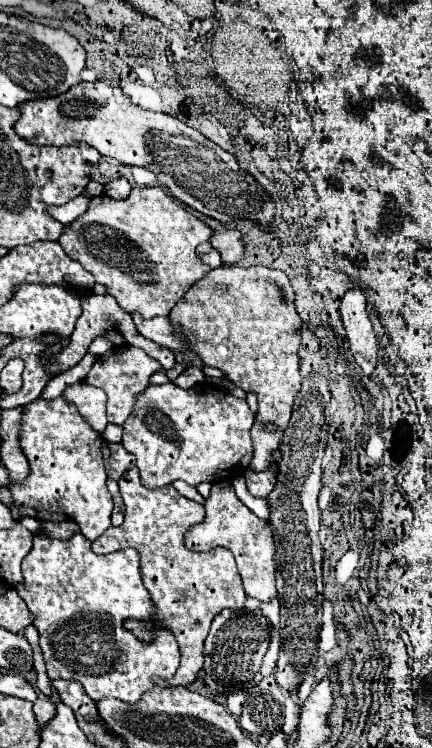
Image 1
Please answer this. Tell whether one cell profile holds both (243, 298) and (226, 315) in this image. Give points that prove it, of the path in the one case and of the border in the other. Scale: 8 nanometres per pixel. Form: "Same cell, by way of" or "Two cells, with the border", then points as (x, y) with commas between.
Same cell, by way of (235, 307)

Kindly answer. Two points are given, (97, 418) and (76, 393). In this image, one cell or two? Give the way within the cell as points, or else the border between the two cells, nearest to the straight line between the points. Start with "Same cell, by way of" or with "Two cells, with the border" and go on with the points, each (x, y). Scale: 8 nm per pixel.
Same cell, by way of (93, 404)

